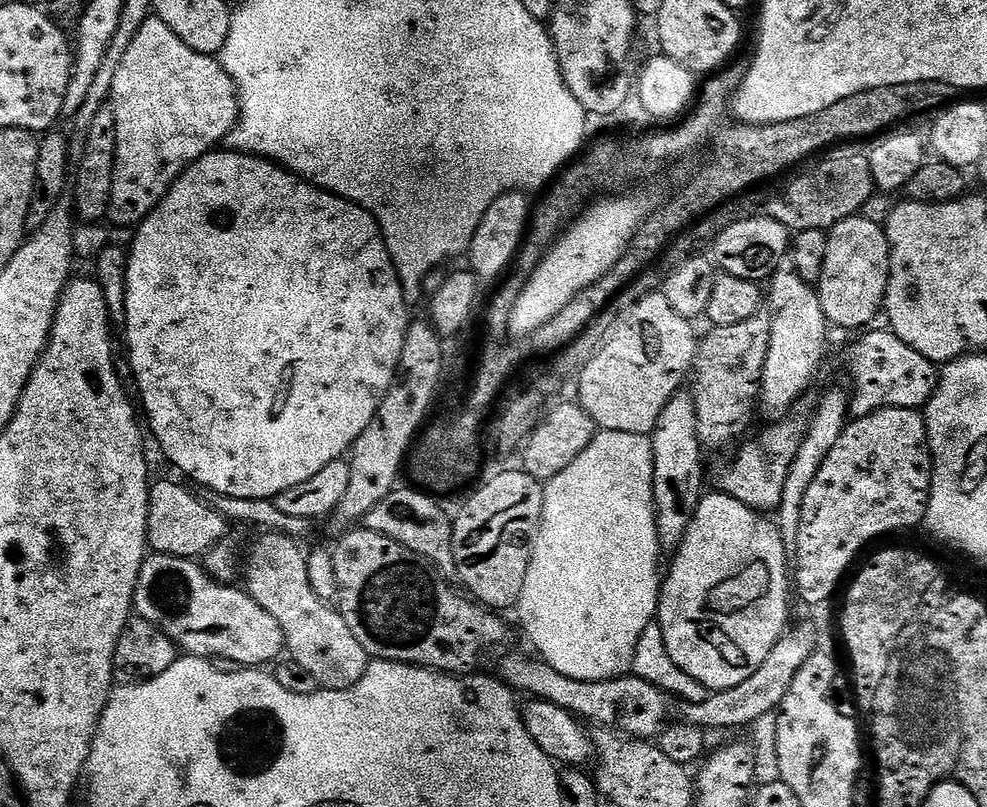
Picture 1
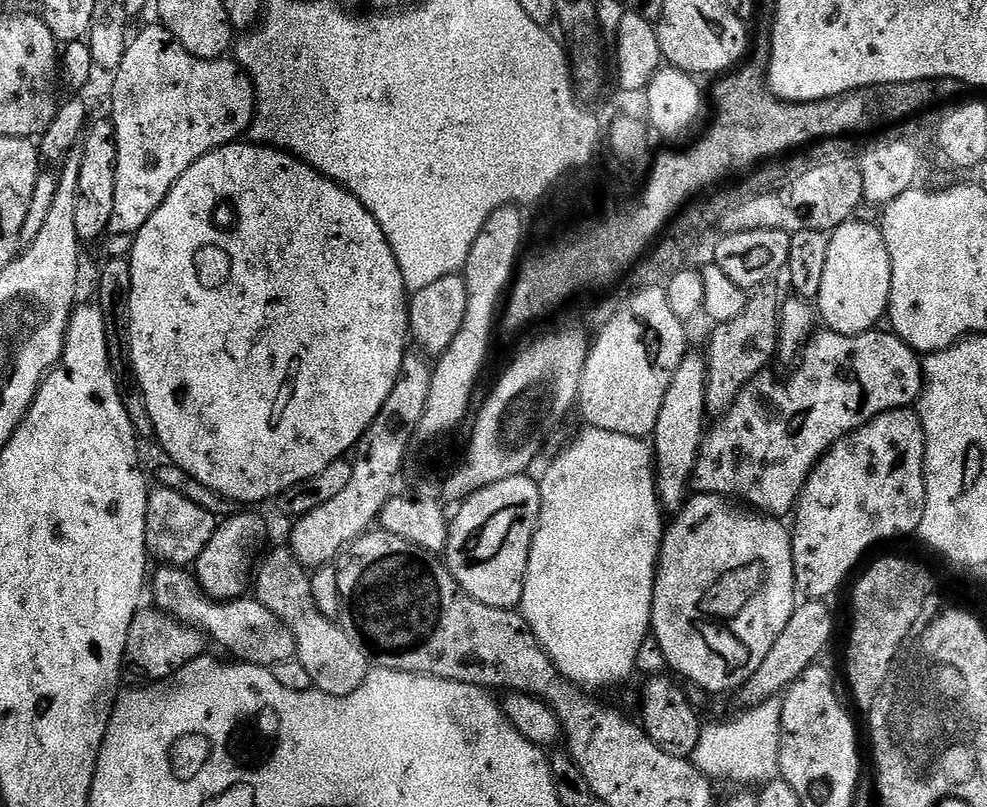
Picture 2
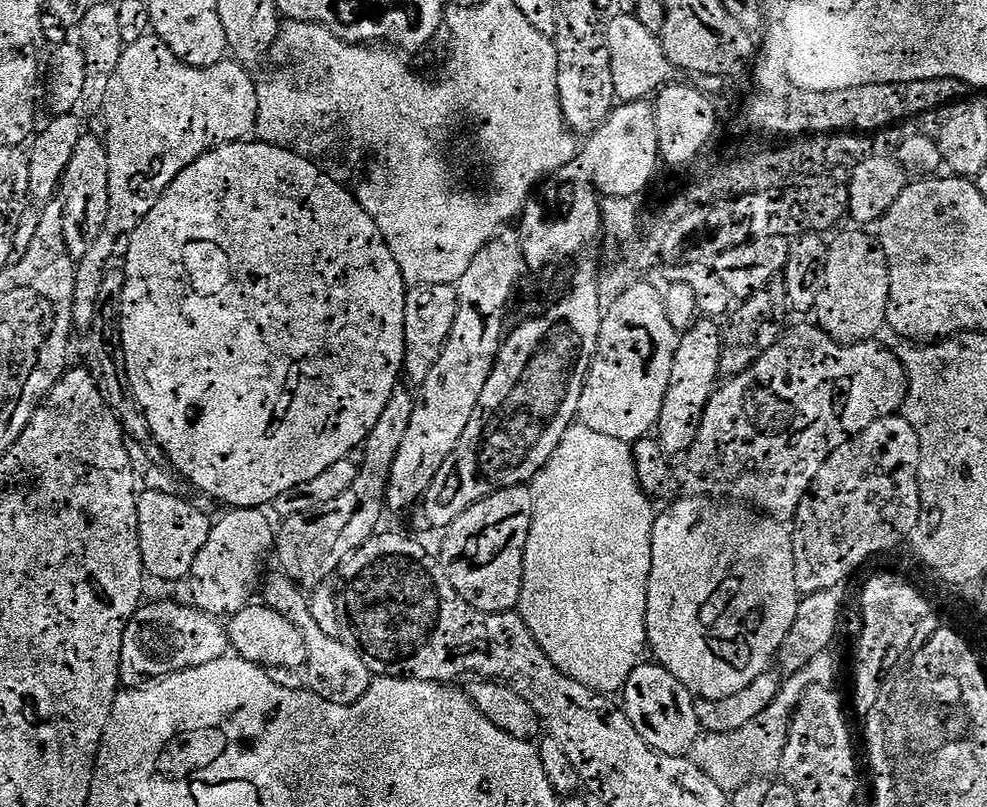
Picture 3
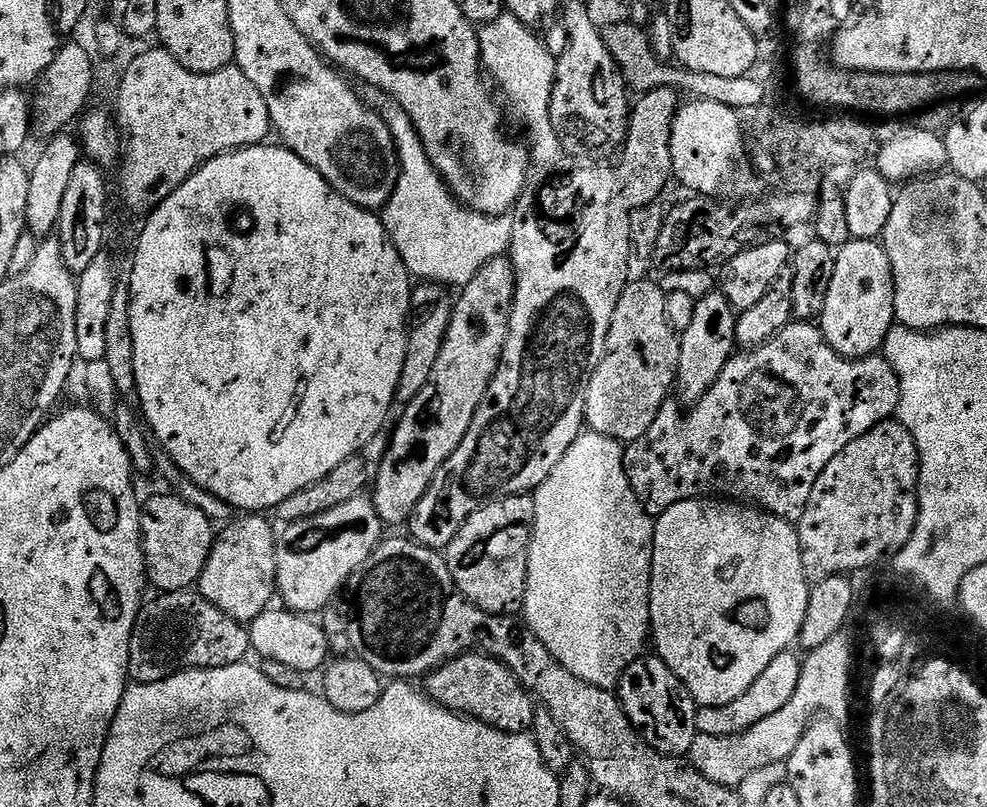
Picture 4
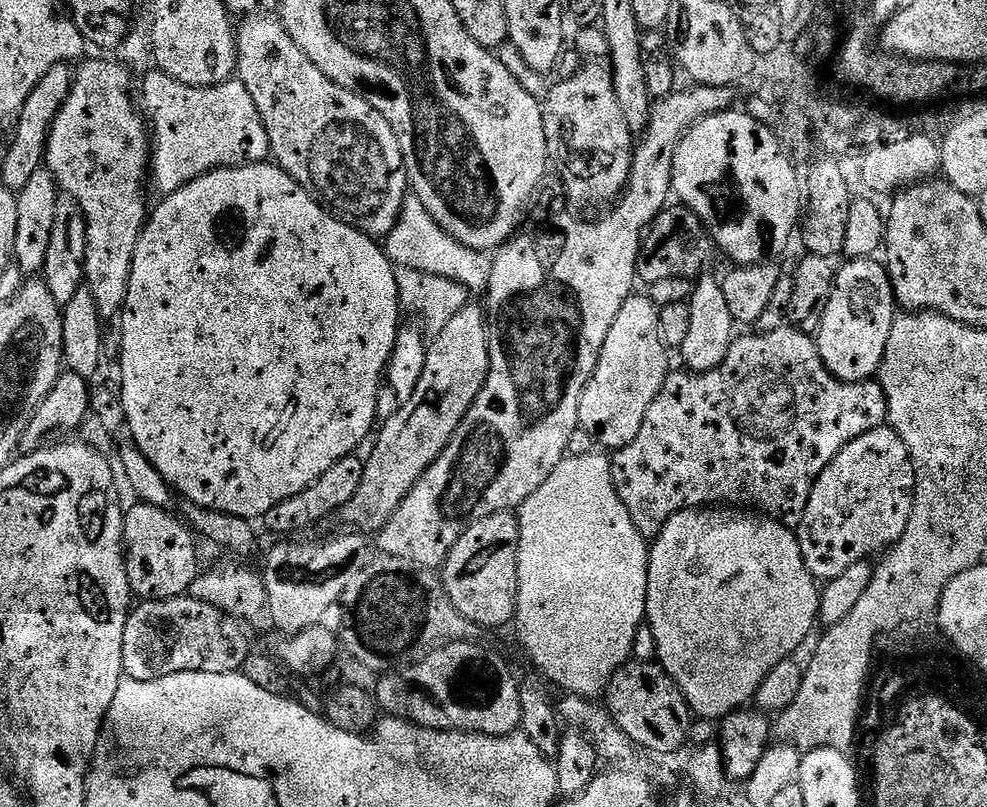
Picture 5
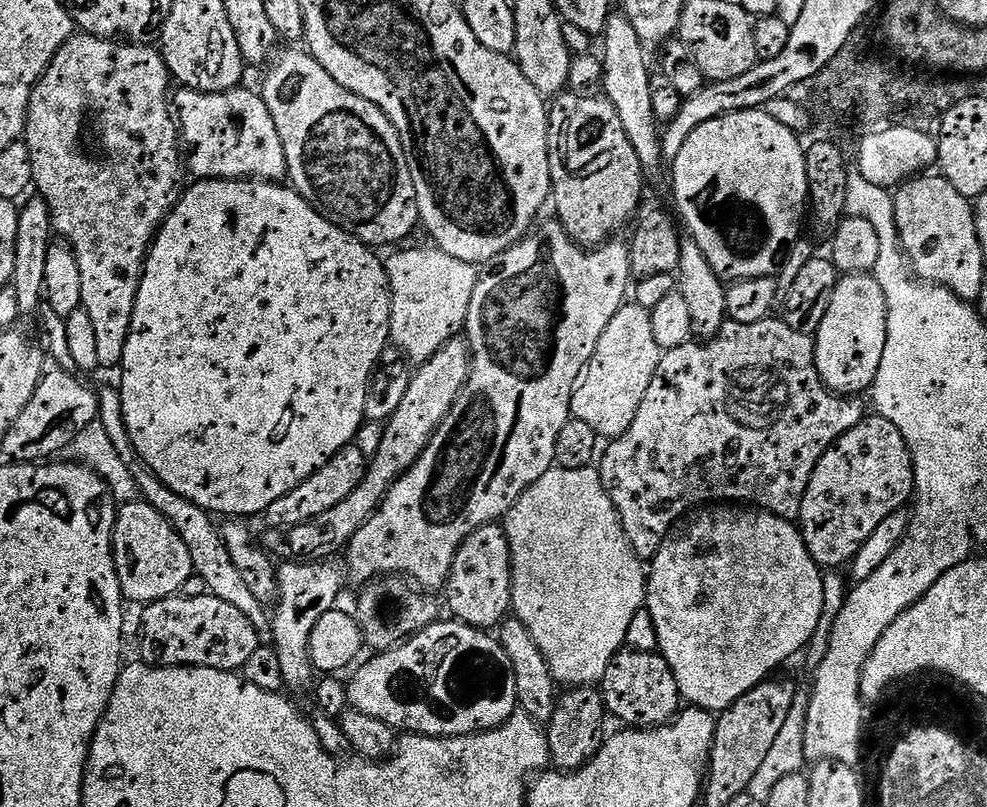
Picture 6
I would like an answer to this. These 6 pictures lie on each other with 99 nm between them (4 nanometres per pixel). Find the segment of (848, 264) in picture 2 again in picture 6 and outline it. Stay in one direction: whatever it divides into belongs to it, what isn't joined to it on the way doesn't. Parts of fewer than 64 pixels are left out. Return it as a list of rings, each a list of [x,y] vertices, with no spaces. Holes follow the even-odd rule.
[[[866,272],[854,276],[841,275],[830,298],[826,318],[822,318],[822,326],[818,326],[814,337],[820,381],[830,392],[845,398],[860,394],[856,392],[867,393],[876,380],[882,350],[886,350],[887,333],[886,294],[882,286],[878,286],[875,275]]]

